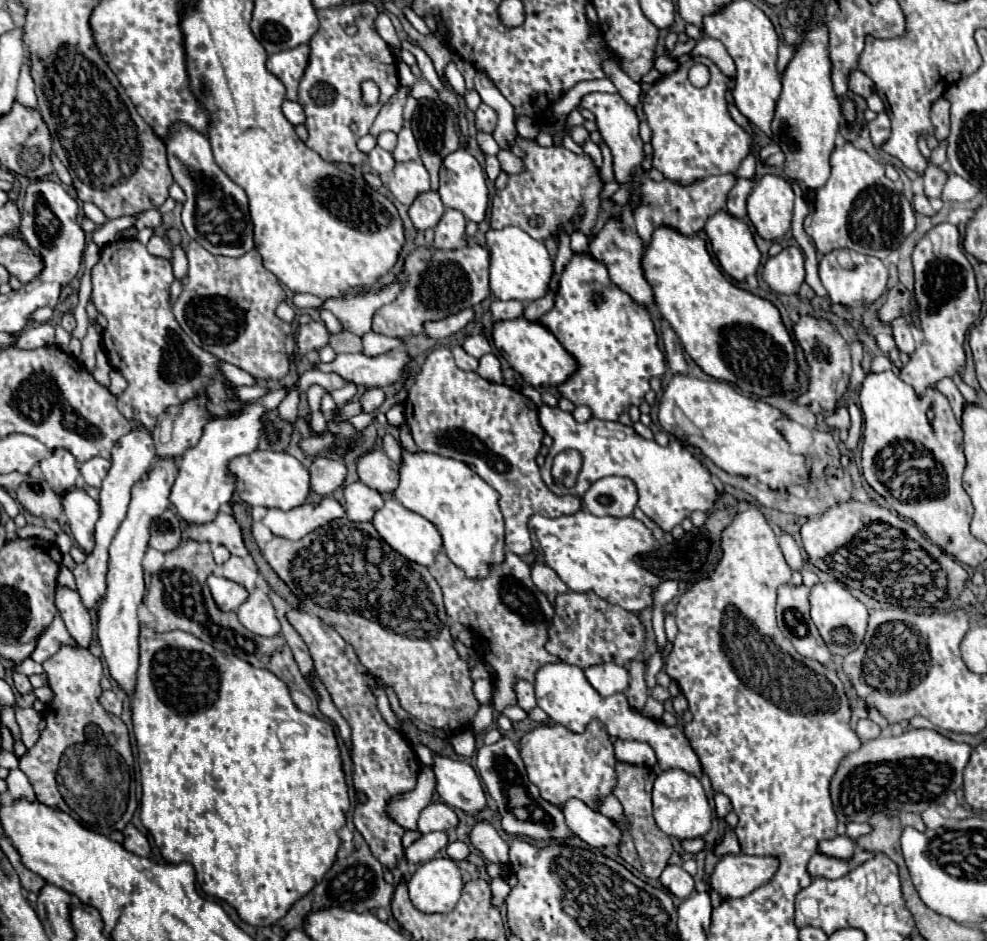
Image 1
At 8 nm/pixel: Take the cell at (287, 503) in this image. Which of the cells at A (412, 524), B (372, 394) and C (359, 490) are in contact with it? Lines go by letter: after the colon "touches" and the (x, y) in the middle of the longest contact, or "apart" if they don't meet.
A: apart
B: apart
C: apart

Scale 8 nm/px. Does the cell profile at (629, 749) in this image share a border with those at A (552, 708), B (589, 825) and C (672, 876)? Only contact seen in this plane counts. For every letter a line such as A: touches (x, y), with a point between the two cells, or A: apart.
A: touches (643, 742)
B: apart
C: apart

